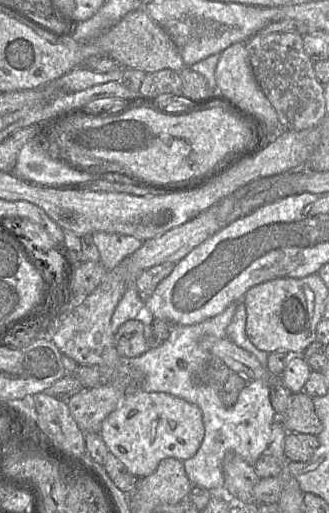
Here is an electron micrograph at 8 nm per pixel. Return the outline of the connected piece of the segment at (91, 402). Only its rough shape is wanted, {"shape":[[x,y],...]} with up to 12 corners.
{"shape":[[84,388],[66,404],[83,432],[99,433],[127,392]]}

